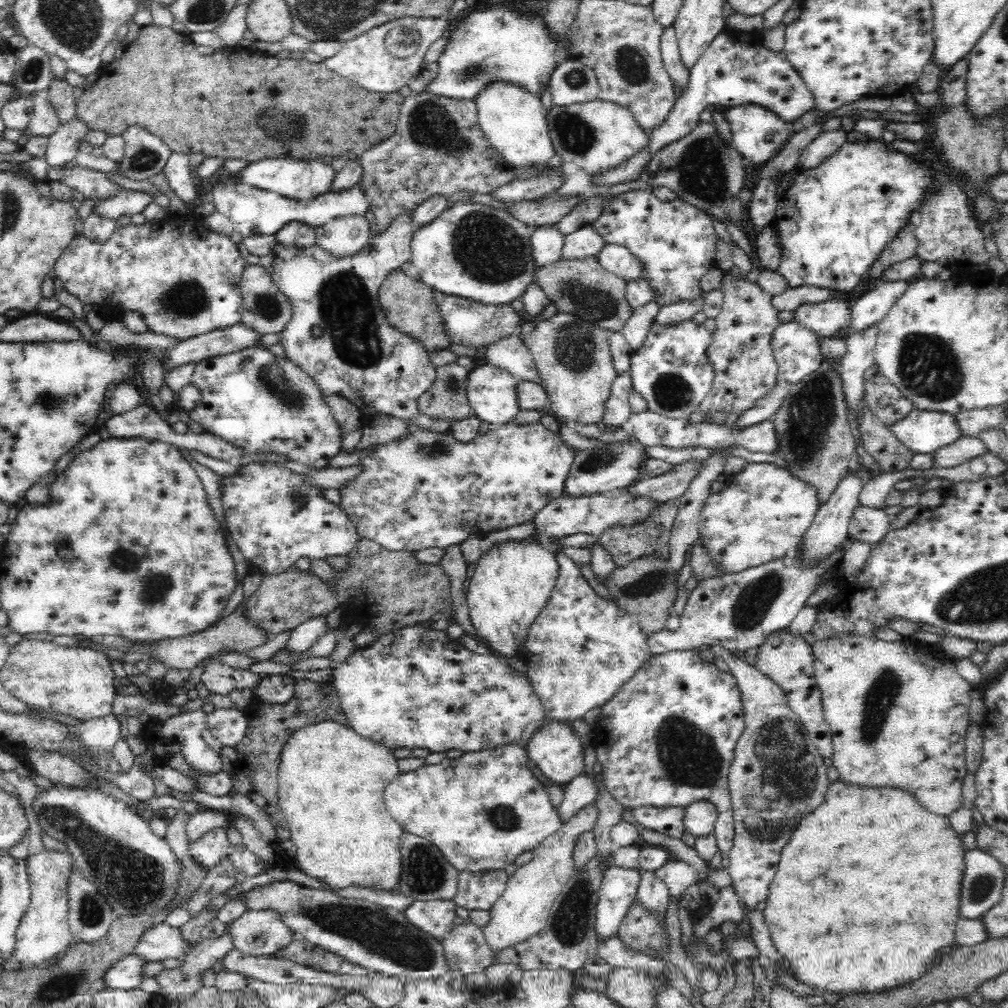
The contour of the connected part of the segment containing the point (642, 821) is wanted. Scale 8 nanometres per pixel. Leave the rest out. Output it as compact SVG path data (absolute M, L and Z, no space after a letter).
M640 807L631 810L633 822L645 829L680 840L684 832L683 808Z

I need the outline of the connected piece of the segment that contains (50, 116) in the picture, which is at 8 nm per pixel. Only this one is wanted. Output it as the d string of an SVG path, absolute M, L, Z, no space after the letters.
M49 88L38 90L34 92L34 96L30 96L33 113L28 126L20 132L20 137L15 141L18 150L24 148L29 138L49 137L51 134L54 134L56 128L61 124L56 109L50 102Z

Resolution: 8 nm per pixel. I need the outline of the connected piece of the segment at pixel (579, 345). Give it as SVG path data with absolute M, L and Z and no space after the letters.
M560 312L552 315L548 320L539 322L524 342L526 348L532 353L540 377L544 379L545 392L552 399L553 416L557 418L559 424L564 424L567 420L576 420L576 423L582 425L597 426L601 422L605 401L610 395L612 383L616 378L609 349L609 338L612 333L591 322L586 322L571 312Z

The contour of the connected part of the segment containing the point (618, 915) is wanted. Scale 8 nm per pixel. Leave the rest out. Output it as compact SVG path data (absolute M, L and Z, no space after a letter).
M610 865L605 870L596 904L594 936L595 943L612 938L617 934L629 905L637 898L636 890L641 874Z

